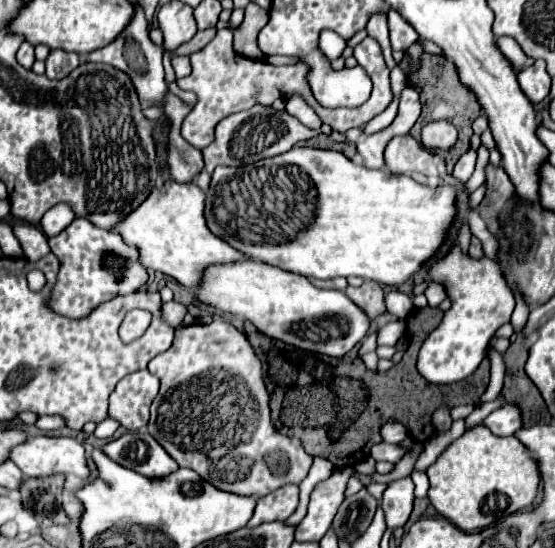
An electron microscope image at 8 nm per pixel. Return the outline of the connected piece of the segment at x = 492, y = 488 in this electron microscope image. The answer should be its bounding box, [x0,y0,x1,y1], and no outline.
[427,427,539,531]

